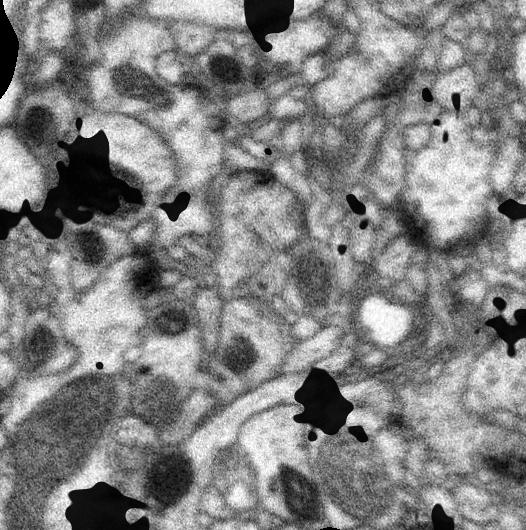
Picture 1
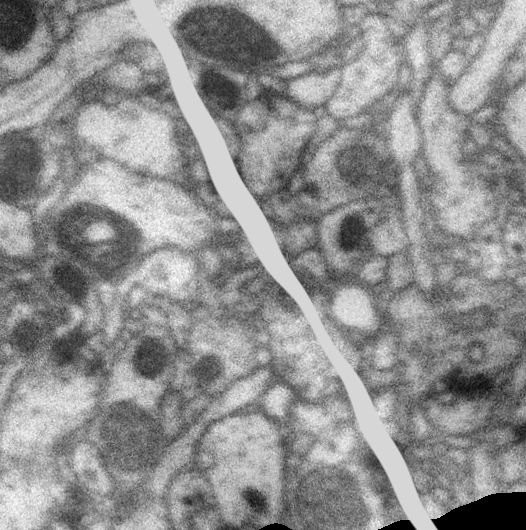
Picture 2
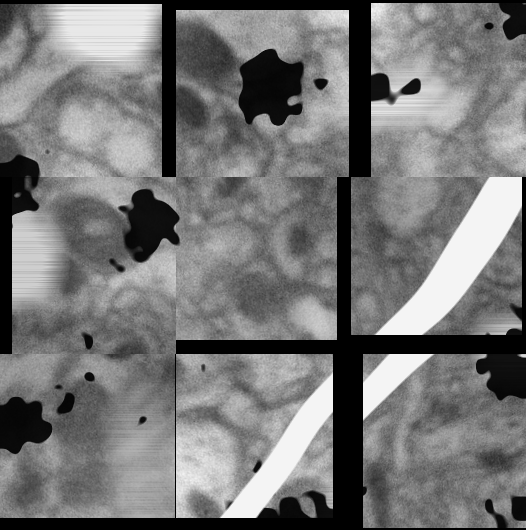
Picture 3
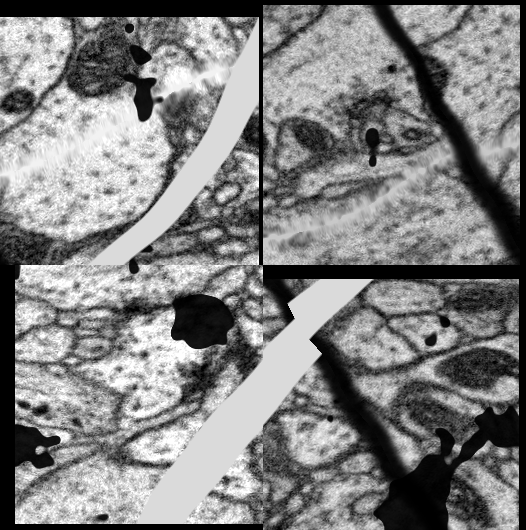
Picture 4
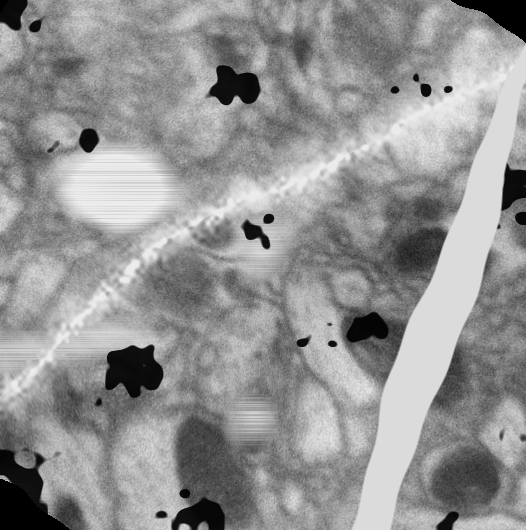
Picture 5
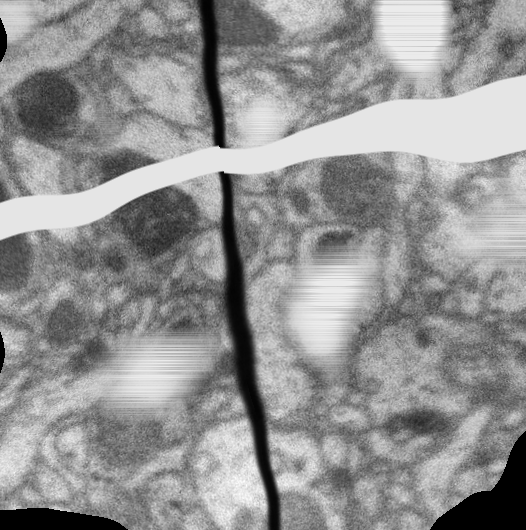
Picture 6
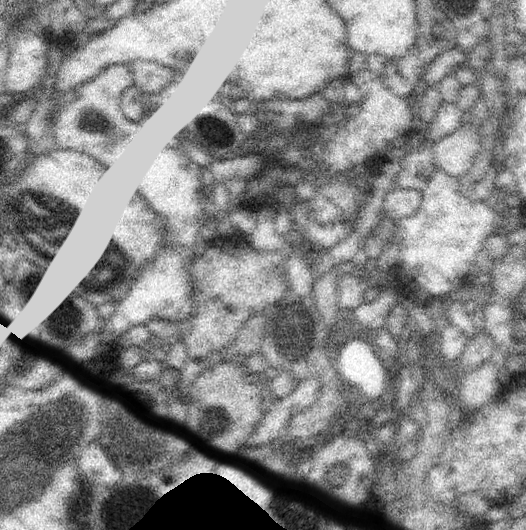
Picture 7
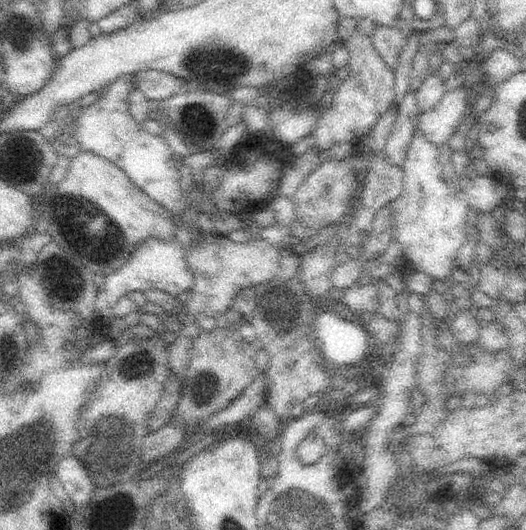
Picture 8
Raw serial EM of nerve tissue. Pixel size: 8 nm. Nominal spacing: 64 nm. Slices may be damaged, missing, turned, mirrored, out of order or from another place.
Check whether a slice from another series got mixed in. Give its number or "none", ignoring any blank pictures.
4

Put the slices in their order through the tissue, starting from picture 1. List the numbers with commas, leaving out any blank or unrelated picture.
1, 7, 8, 3, 2, 6, 5

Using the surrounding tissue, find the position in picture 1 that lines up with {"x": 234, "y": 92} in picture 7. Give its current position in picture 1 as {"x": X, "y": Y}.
{"x": 235, "y": 26}

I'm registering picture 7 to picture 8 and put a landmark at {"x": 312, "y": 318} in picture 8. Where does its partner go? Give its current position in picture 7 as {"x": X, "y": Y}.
{"x": 323, "y": 339}

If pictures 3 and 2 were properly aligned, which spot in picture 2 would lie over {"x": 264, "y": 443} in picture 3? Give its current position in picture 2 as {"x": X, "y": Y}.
{"x": 309, "y": 438}

